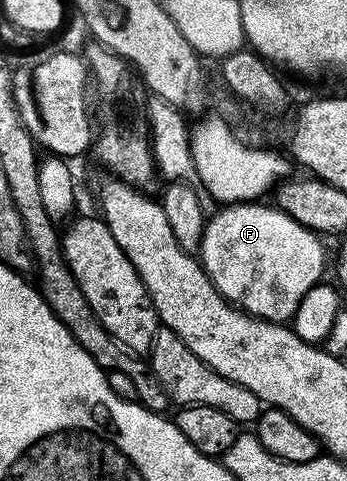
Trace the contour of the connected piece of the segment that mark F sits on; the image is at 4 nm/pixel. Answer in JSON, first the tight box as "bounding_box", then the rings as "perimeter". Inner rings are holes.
{"bounding_box":[197,201,327,325],"perimeter":[[[252,201],[227,205],[218,210],[214,217],[206,220],[203,242],[197,248],[197,255],[203,270],[229,303],[235,304],[249,315],[283,325],[296,318],[305,295],[314,287],[320,286],[322,279],[319,278],[327,267],[327,251],[323,248],[324,240],[316,232],[302,227],[278,207],[262,207],[263,205],[262,202]]]}

